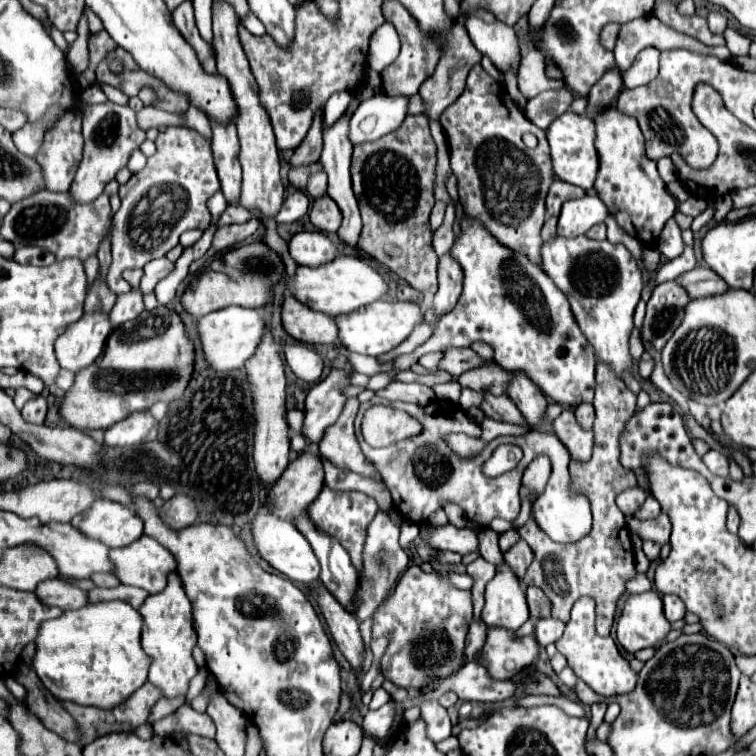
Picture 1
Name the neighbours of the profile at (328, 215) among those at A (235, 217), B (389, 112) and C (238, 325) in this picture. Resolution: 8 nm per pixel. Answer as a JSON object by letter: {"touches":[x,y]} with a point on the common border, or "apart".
{"A":"apart","B":"apart","C":"apart"}

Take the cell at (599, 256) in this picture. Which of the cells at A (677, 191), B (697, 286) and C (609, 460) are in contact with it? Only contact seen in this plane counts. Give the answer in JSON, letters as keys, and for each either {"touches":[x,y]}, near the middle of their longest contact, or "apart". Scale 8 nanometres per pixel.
{"A":"apart","B":"apart","C":{"touches":[610,369]}}

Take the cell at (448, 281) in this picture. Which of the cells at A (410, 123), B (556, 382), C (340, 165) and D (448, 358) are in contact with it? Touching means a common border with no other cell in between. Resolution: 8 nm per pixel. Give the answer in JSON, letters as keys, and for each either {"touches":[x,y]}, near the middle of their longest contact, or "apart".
{"A":{"touches":[437,275]},"B":{"touches":[462,282]},"C":"apart","D":"apart"}

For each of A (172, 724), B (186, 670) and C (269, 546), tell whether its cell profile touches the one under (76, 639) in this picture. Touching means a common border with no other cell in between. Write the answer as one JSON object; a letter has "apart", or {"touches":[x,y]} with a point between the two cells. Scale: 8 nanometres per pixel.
{"A":"apart","B":{"touches":[141,644]},"C":"apart"}

